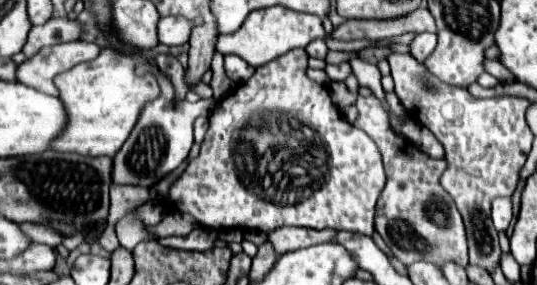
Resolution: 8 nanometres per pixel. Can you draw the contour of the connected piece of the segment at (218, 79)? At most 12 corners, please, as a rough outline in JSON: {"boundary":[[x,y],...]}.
{"boundary":[[215,52],[210,86],[221,100],[235,86],[225,74],[224,56]]}

